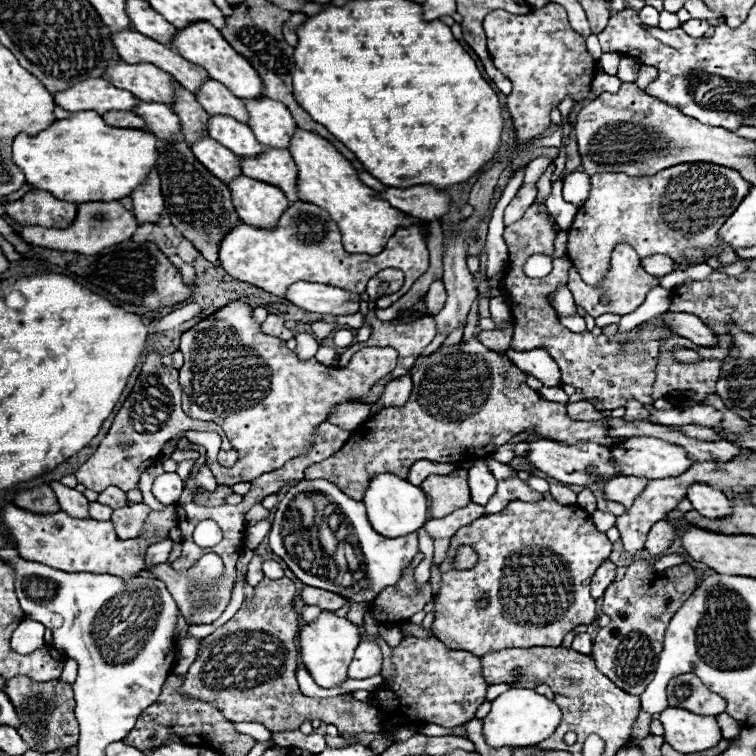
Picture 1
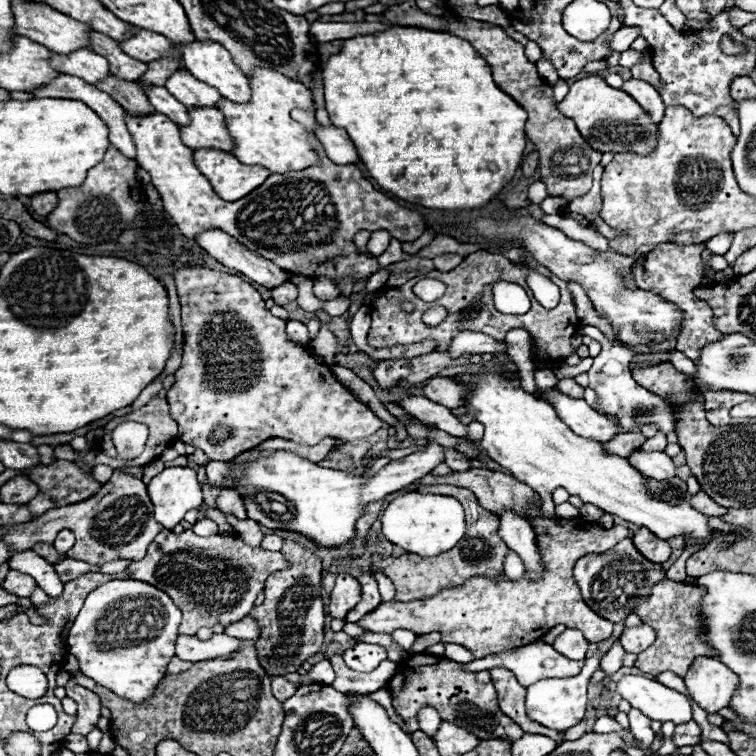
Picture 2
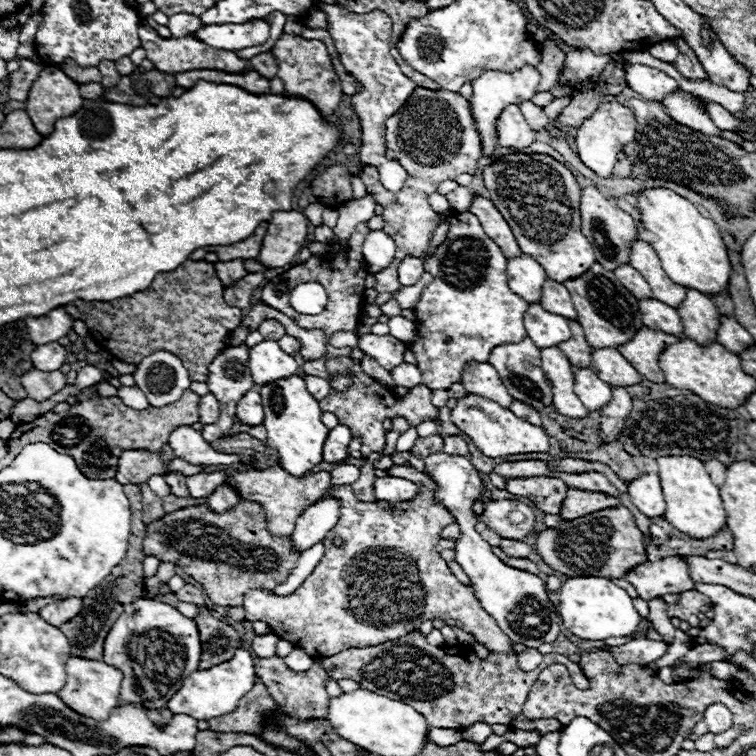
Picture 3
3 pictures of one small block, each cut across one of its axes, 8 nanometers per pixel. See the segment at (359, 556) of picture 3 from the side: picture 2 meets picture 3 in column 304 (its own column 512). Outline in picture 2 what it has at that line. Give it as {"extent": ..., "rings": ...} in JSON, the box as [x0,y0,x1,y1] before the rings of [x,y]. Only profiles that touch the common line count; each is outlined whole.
{"extent":[360,504,630,658],"rings":[[[530,504],[526,516],[536,532],[538,552],[542,556],[544,574],[538,580],[526,576],[510,580],[498,578],[470,578],[460,586],[444,588],[436,596],[410,600],[410,602],[382,602],[378,610],[370,612],[360,626],[370,632],[392,634],[398,628],[408,628],[416,634],[440,632],[442,642],[452,642],[468,648],[474,658],[486,658],[490,654],[502,654],[540,640],[550,628],[564,624],[584,632],[588,642],[602,642],[612,634],[612,622],[590,610],[576,586],[572,568],[578,558],[588,552],[606,552],[622,538],[628,538],[630,530],[614,526],[610,530],[588,522],[584,518],[558,520],[540,516],[542,504]]]}

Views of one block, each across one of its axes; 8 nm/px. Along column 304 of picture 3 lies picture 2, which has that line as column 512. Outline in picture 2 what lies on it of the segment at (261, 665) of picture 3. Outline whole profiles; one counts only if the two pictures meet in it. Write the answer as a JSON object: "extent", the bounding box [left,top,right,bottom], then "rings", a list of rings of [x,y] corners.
{"extent":[488,668,562,740],"rings":[[[490,668],[488,670],[490,676],[492,676],[492,682],[496,686],[496,692],[498,692],[498,704],[500,704],[500,710],[510,716],[524,732],[532,732],[532,734],[542,734],[542,736],[550,736],[554,740],[562,740],[562,734],[560,732],[554,732],[554,730],[548,730],[548,728],[542,728],[540,724],[534,724],[528,716],[526,716],[526,710],[524,710],[524,696],[526,696],[526,688],[518,684],[516,676],[506,670],[506,668]]]}

